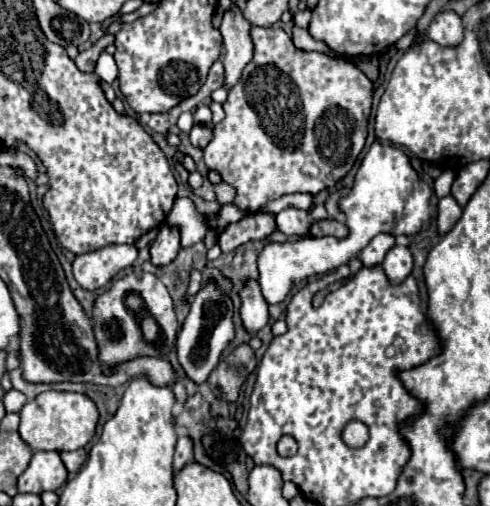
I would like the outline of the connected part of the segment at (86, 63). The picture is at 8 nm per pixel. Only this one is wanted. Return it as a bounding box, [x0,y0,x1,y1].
[76,34,114,72]

